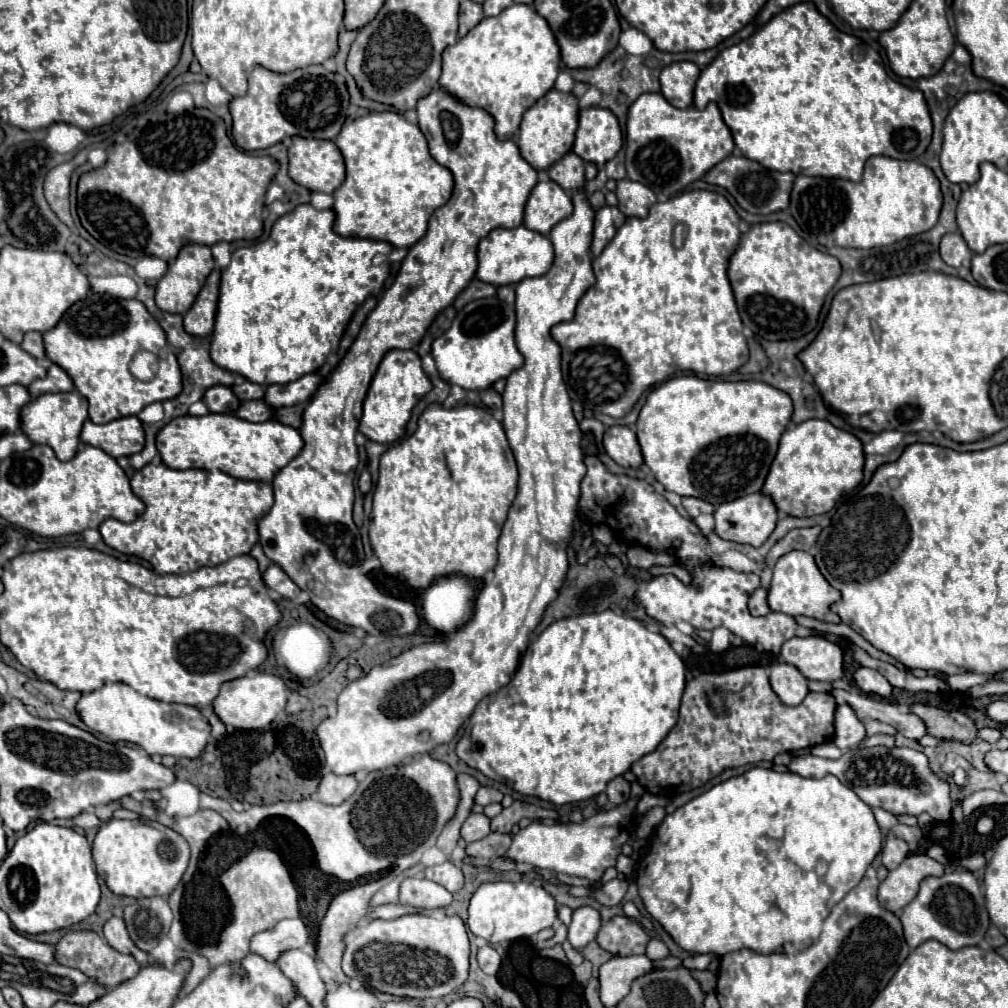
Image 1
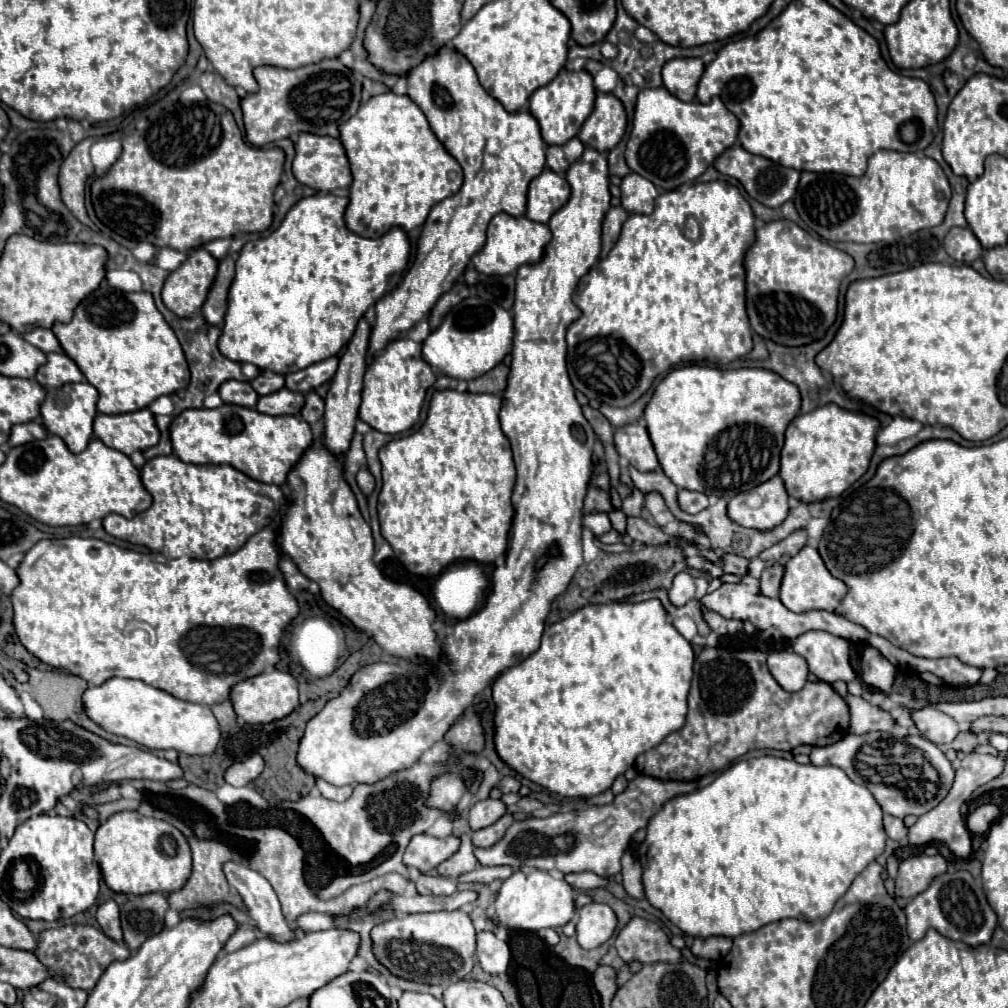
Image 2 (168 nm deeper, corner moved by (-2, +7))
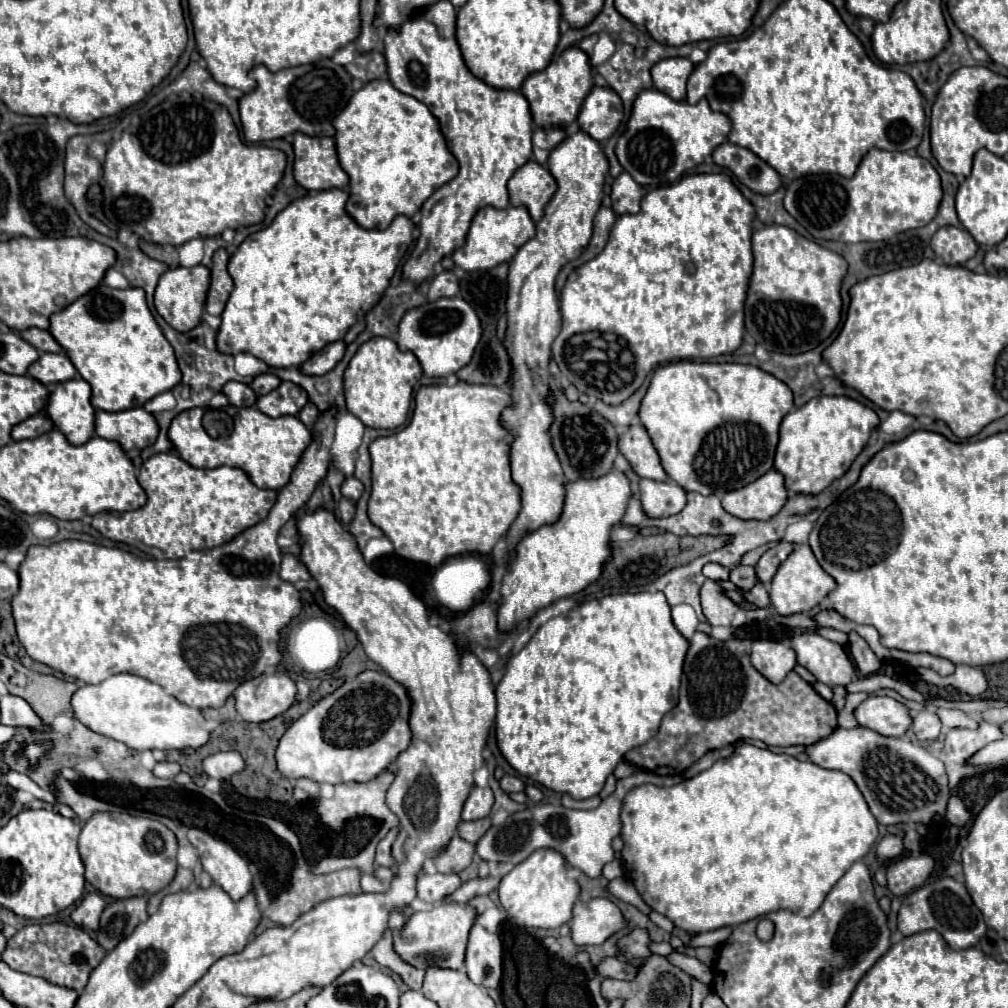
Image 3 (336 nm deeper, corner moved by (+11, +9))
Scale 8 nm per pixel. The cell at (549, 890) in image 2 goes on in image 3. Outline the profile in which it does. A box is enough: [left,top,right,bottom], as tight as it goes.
[498,850,578,930]

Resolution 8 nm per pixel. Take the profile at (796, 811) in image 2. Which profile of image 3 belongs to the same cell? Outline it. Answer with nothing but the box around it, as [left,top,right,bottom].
[622,744,878,934]

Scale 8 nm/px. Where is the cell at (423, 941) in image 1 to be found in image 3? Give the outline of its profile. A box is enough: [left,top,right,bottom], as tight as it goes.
[394,904,476,970]

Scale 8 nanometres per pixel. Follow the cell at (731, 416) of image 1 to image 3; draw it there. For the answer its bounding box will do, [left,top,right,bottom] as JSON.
[638,360,792,496]

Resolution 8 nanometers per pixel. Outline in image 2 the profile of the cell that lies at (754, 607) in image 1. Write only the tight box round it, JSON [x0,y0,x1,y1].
[761,564,785,598]

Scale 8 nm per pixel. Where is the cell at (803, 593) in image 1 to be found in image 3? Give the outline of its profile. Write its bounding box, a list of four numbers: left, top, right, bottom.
[770,544,836,616]

